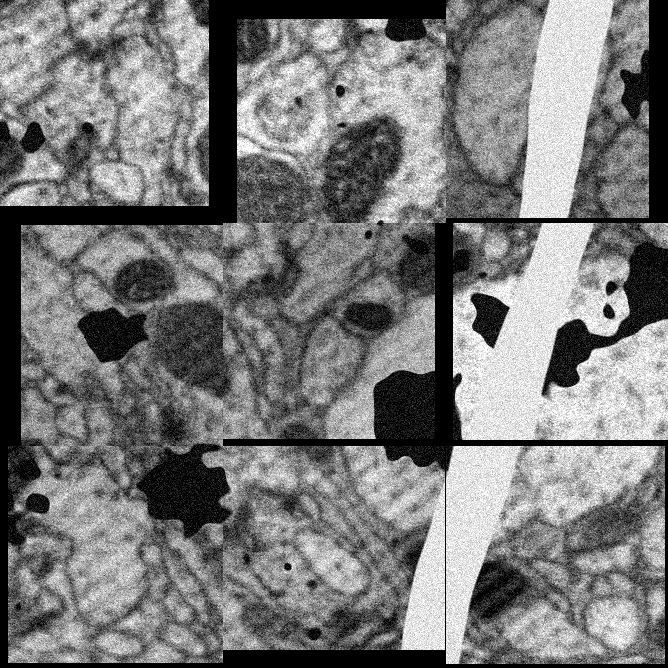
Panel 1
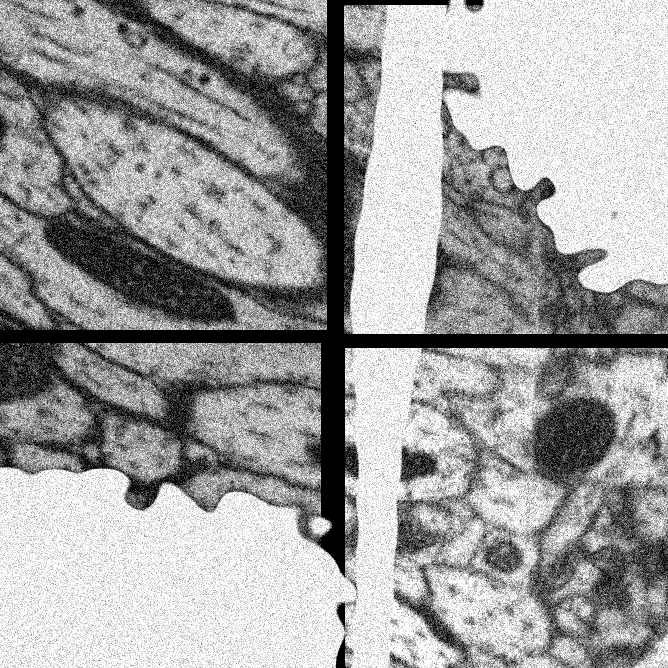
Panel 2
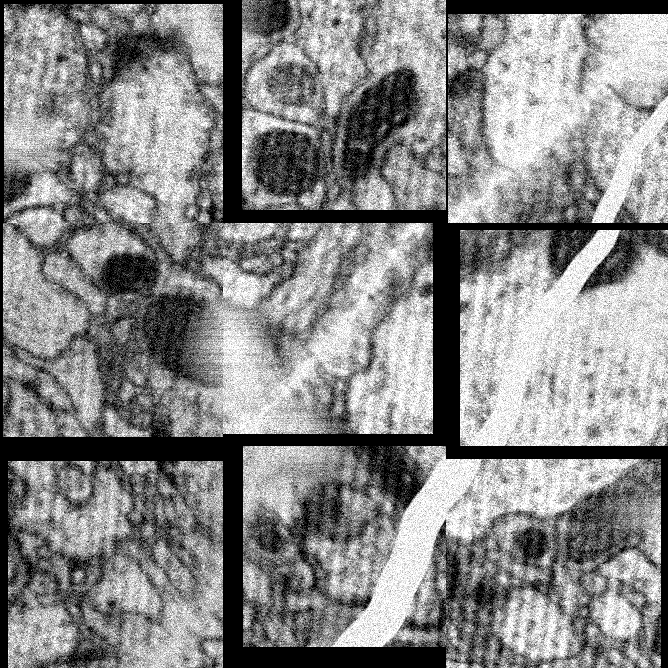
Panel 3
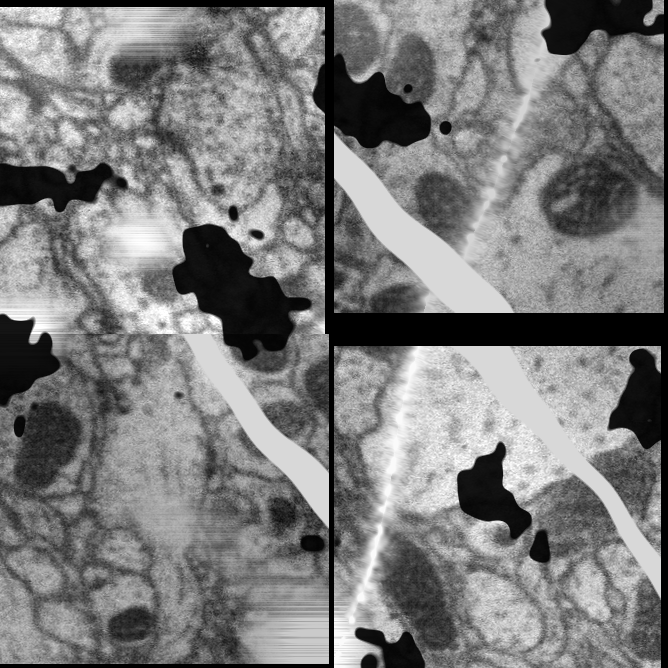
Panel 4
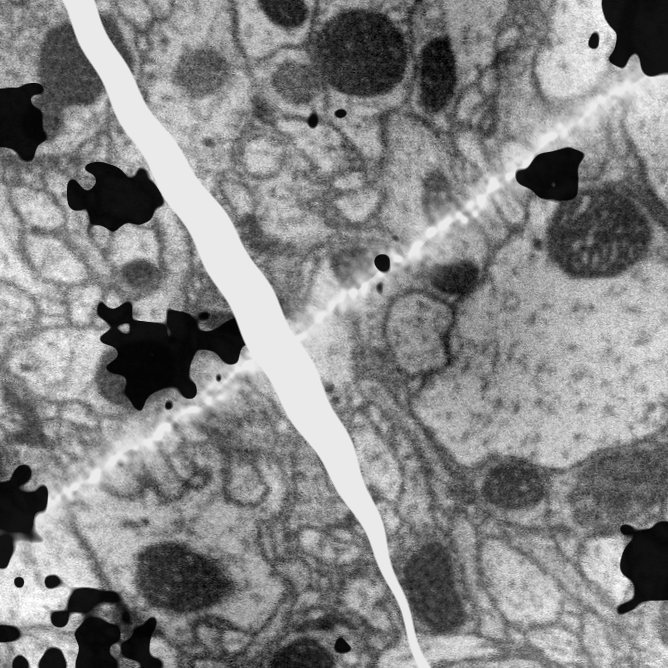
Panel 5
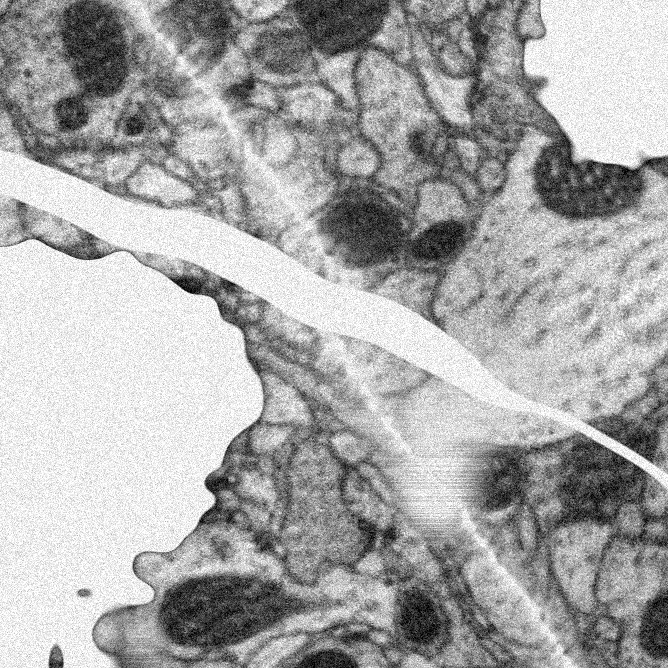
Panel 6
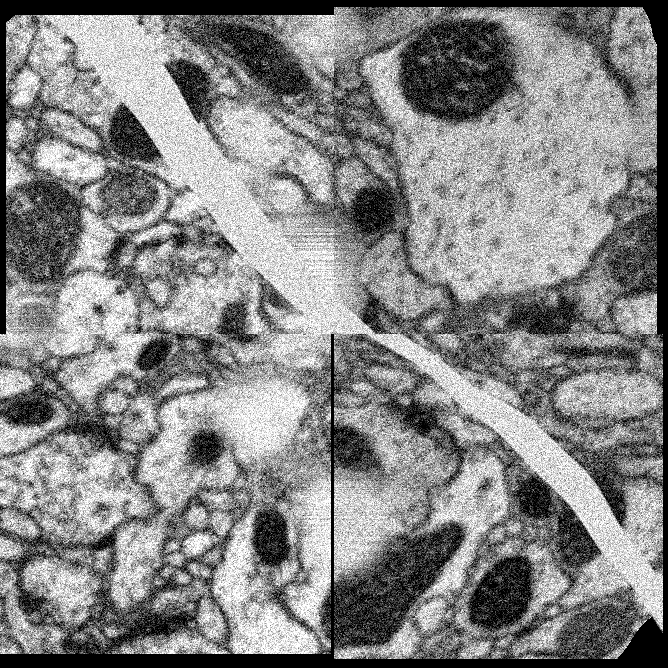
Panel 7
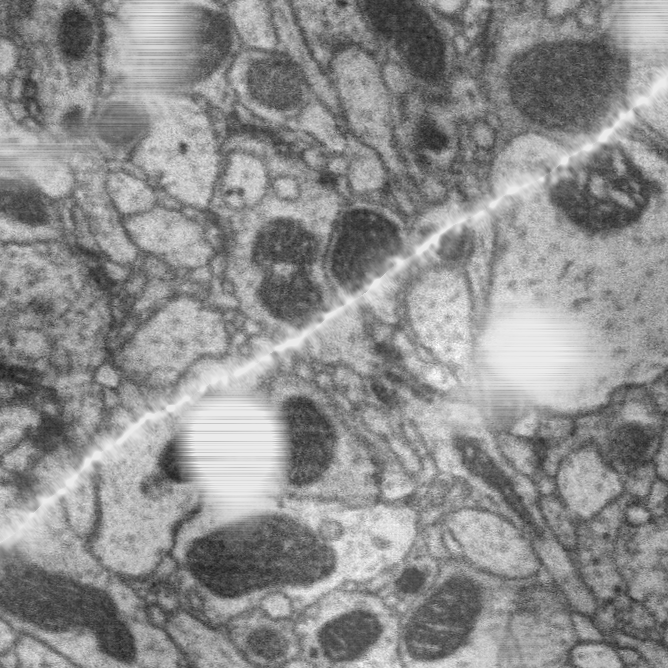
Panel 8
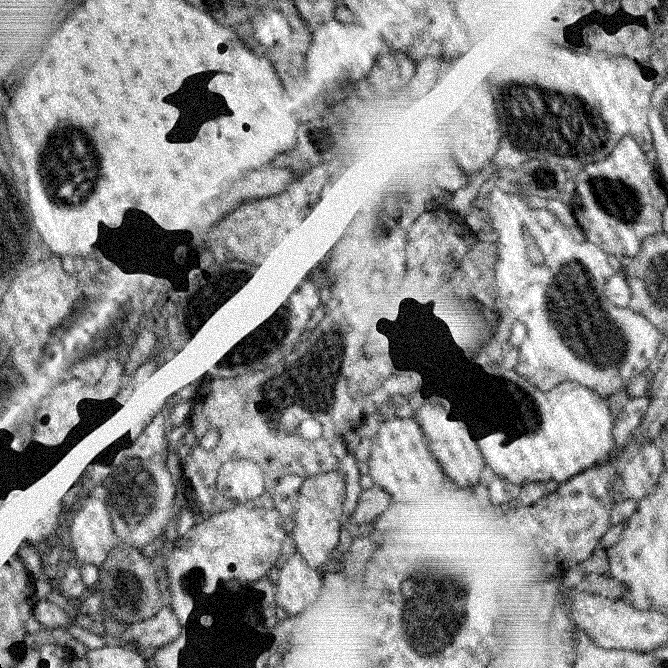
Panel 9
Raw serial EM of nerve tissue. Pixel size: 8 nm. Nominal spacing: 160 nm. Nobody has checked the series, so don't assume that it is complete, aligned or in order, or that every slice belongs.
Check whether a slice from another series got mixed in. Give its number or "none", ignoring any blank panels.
2

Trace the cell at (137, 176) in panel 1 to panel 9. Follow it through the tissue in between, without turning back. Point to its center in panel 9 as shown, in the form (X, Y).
(298, 586)

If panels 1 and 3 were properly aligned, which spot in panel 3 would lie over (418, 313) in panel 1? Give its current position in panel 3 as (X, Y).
(426, 291)

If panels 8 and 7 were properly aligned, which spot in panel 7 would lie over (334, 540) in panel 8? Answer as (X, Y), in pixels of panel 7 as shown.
(438, 512)

